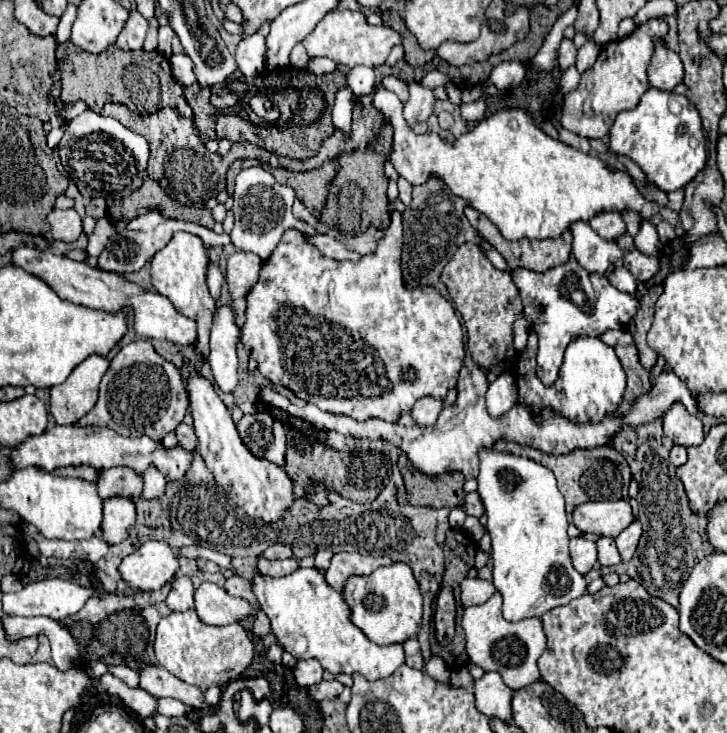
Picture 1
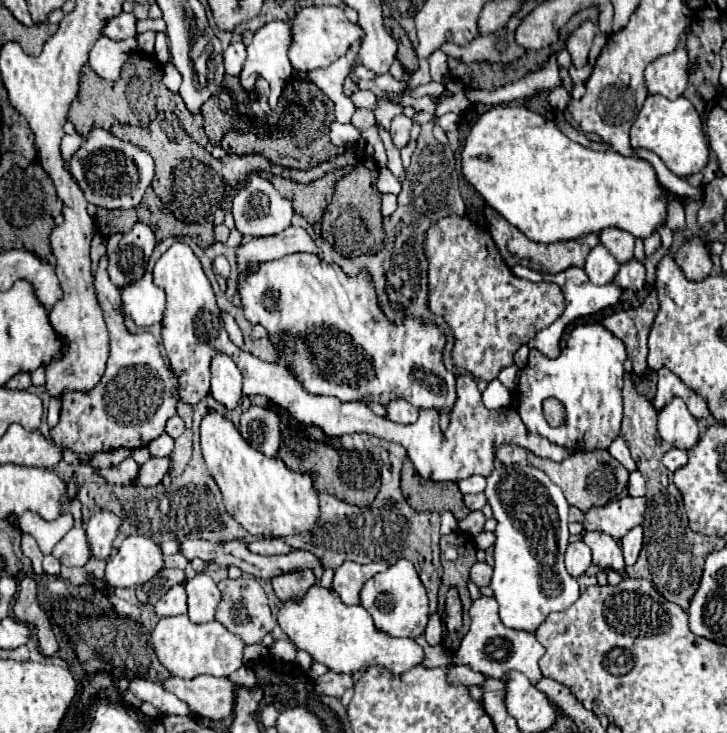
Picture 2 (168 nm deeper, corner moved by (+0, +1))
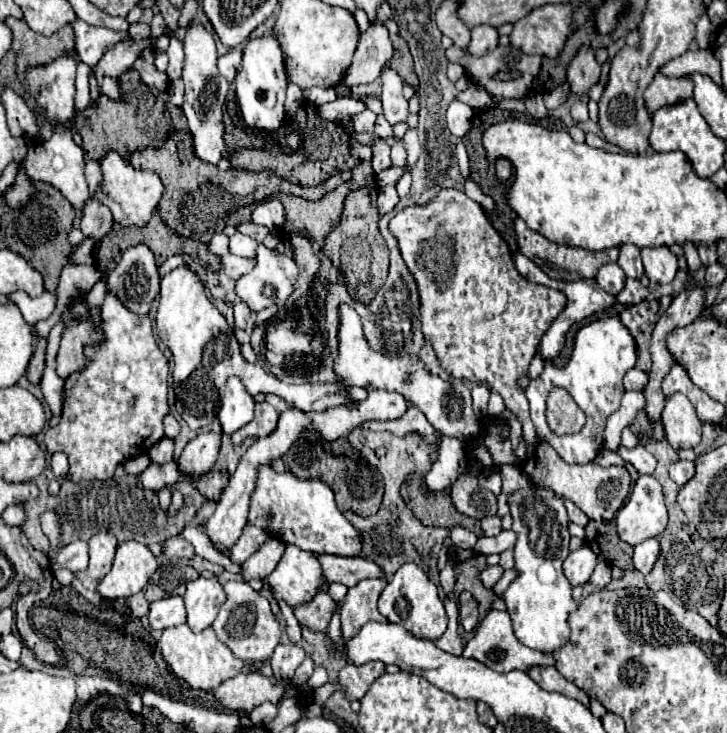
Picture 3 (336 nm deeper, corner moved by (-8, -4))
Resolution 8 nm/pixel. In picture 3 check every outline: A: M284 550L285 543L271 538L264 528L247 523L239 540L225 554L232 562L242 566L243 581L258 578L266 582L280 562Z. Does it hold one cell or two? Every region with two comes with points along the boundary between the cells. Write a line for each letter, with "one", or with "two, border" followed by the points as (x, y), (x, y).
A: two, border (271, 539), (267, 539), (241, 565)

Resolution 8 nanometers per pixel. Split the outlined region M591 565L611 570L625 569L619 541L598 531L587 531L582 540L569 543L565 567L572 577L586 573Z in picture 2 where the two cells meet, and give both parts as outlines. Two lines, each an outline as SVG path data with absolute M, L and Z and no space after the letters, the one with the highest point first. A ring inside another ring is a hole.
M587 531L582 541L592 551L593 565L611 570L625 569L625 561L619 541L598 531Z
M582 540L569 543L565 556L565 567L568 573L577 578L586 573L591 565L593 563L590 547Z

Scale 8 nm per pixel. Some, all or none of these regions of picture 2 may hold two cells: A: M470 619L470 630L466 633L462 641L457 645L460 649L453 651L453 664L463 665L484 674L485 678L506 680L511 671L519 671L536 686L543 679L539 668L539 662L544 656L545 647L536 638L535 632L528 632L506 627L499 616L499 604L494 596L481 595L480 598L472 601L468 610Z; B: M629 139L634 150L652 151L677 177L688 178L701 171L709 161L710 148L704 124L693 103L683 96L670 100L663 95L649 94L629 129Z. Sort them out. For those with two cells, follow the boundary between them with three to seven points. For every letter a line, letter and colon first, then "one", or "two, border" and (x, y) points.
A: one
B: one

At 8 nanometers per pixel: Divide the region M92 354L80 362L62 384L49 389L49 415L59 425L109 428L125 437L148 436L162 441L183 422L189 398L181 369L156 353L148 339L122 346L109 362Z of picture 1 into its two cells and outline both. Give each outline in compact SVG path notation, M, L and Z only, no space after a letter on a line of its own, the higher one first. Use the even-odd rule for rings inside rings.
M139 339L122 346L109 362L99 385L96 405L74 426L109 428L125 437L143 435L162 441L169 432L175 432L188 411L189 398L181 369L156 353L148 339Z
M92 354L80 362L62 384L49 389L49 415L59 425L74 425L94 408L99 385L109 368L107 356Z

